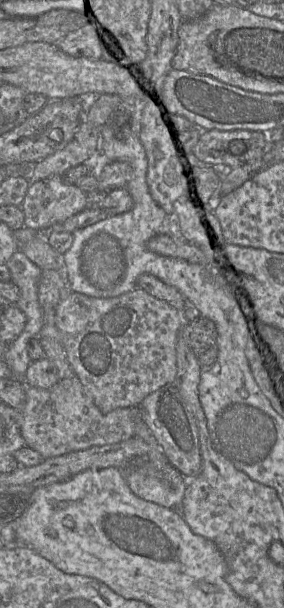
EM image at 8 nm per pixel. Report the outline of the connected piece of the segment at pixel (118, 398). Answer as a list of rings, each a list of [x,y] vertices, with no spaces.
[[[140,288],[112,298],[69,293],[60,303],[56,322],[67,360],[102,412],[139,407],[147,395],[167,384],[173,384],[177,372],[176,342],[183,313]]]

